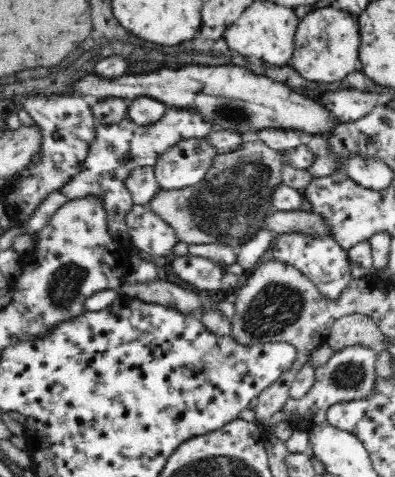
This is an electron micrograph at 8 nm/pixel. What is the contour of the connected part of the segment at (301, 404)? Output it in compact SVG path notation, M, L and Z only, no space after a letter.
M350 345L342 347L332 354L332 357L320 367L315 368L315 382L310 391L300 399L292 401L288 398L283 410L299 414L298 421L290 421L296 430L310 431L313 426L323 425L327 421L327 411L330 406L340 402L369 398L374 395L376 377L376 365L373 357L376 350L366 345Z

